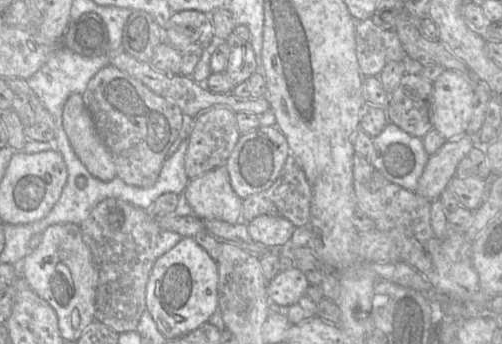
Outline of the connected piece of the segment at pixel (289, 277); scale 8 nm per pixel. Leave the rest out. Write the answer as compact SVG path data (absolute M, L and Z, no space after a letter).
M291 268L280 271L267 283L267 295L271 303L280 308L288 308L297 303L305 295L309 282L302 271Z

